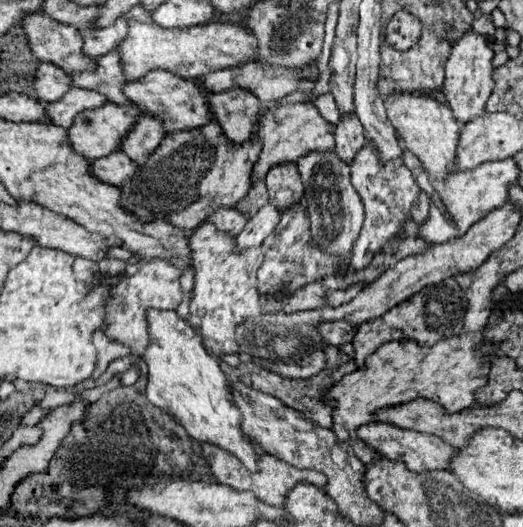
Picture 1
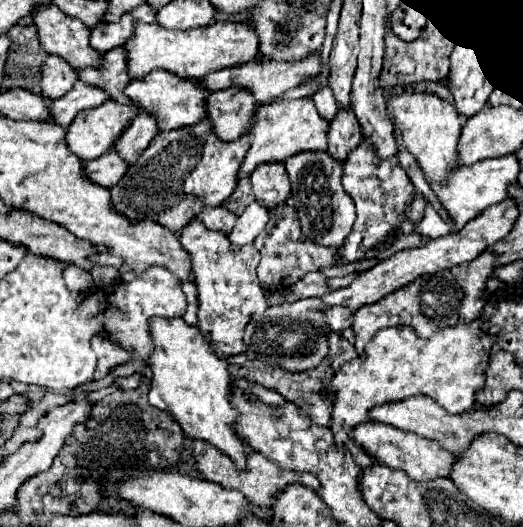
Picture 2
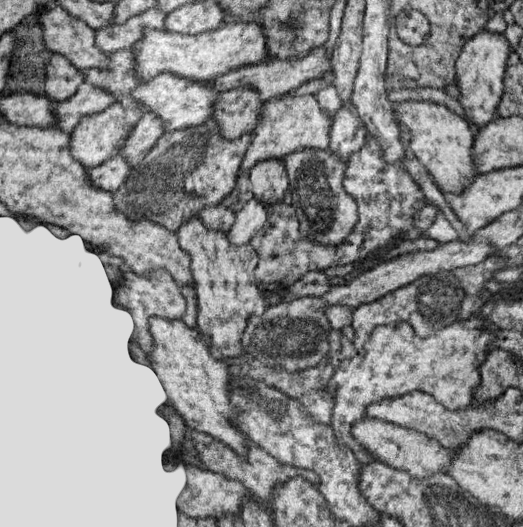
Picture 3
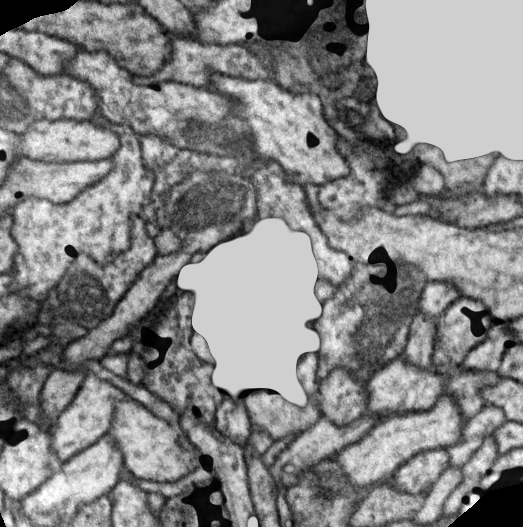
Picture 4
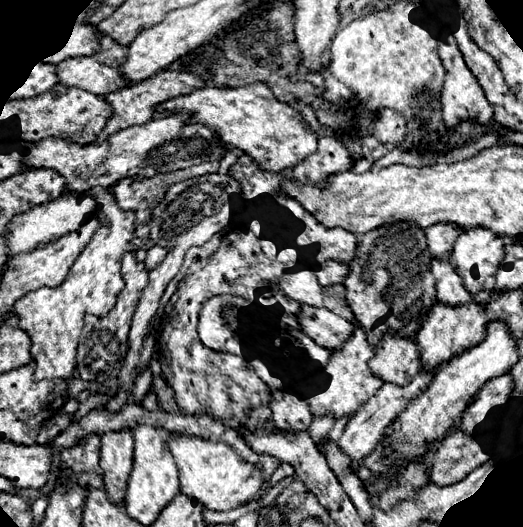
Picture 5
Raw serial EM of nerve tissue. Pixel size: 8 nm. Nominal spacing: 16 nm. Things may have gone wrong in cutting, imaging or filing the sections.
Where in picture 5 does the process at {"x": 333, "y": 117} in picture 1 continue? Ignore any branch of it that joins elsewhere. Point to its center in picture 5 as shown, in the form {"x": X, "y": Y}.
{"x": 321, "y": 424}

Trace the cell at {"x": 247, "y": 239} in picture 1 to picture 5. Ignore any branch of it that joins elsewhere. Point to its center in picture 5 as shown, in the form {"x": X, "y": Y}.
{"x": 299, "y": 286}

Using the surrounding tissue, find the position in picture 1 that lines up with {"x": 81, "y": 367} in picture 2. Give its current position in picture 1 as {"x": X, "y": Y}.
{"x": 82, "y": 362}

